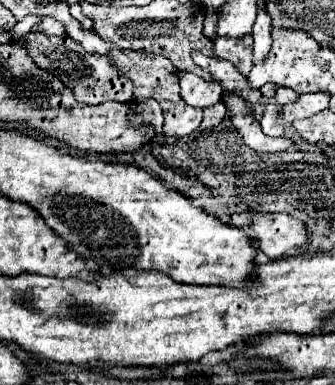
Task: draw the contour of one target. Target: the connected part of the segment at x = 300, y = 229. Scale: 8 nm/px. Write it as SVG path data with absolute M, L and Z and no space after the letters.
M256 214L250 234L270 260L282 258L310 238L308 226L288 214Z

